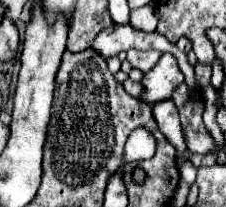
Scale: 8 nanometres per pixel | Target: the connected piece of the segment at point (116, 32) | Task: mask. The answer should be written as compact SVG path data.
M129 24L125 26L111 26L103 32L99 32L95 36L95 40L91 42L91 48L101 54L103 58L111 58L115 54L119 54L119 50L129 50L129 48L135 48L135 50L159 50L159 52L169 52L177 58L179 62L179 68L181 72L185 74L185 84L189 86L189 90L197 90L197 82L195 82L195 74L193 74L193 66L187 62L187 56L185 52L181 52L175 44L171 44L167 38L163 38L161 34L157 32L151 32L151 34L145 34L145 32L139 32L135 28L131 28Z

